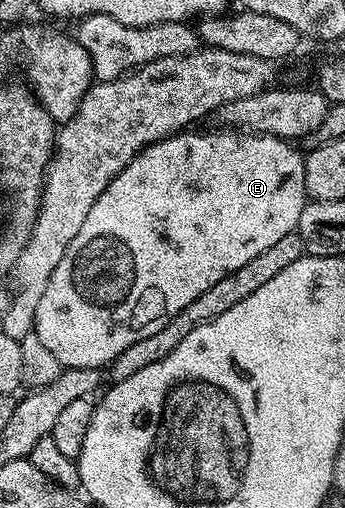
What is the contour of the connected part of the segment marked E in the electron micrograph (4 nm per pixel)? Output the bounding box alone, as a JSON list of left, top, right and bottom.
[33,131,309,370]

